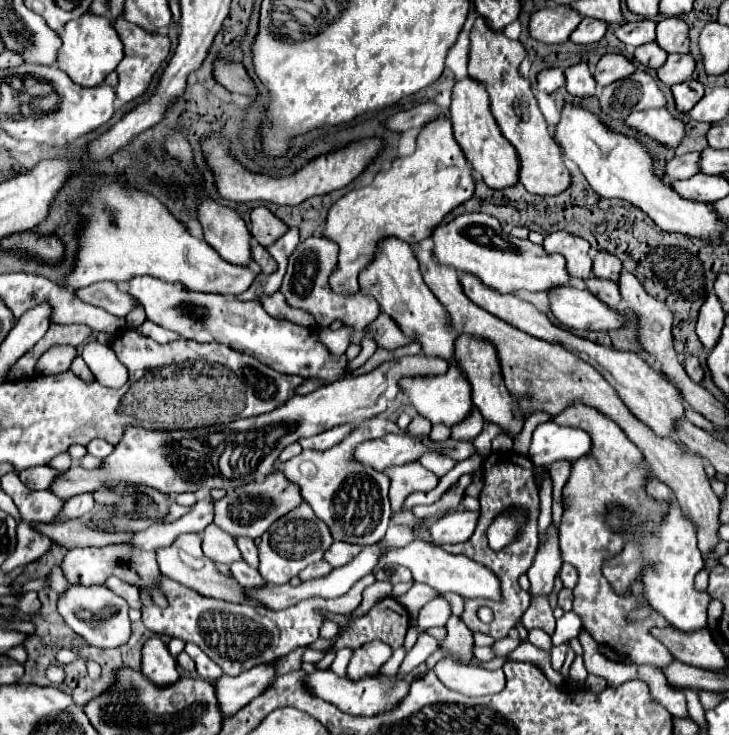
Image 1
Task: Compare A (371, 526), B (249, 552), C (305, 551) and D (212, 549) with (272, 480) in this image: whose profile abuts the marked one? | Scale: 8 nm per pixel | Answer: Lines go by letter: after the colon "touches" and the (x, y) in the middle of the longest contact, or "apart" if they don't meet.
A: touches (292, 481)
B: touches (246, 536)
C: touches (281, 517)
D: touches (224, 530)

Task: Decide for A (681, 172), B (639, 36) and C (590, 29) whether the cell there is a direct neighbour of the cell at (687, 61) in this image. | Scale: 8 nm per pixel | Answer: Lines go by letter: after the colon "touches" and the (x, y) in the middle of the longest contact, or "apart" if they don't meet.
A: apart
B: apart
C: apart

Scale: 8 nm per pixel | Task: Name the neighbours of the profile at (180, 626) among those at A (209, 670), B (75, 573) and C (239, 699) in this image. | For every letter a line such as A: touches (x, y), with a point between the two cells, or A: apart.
A: touches (207, 655)
B: touches (163, 594)
C: touches (249, 669)

